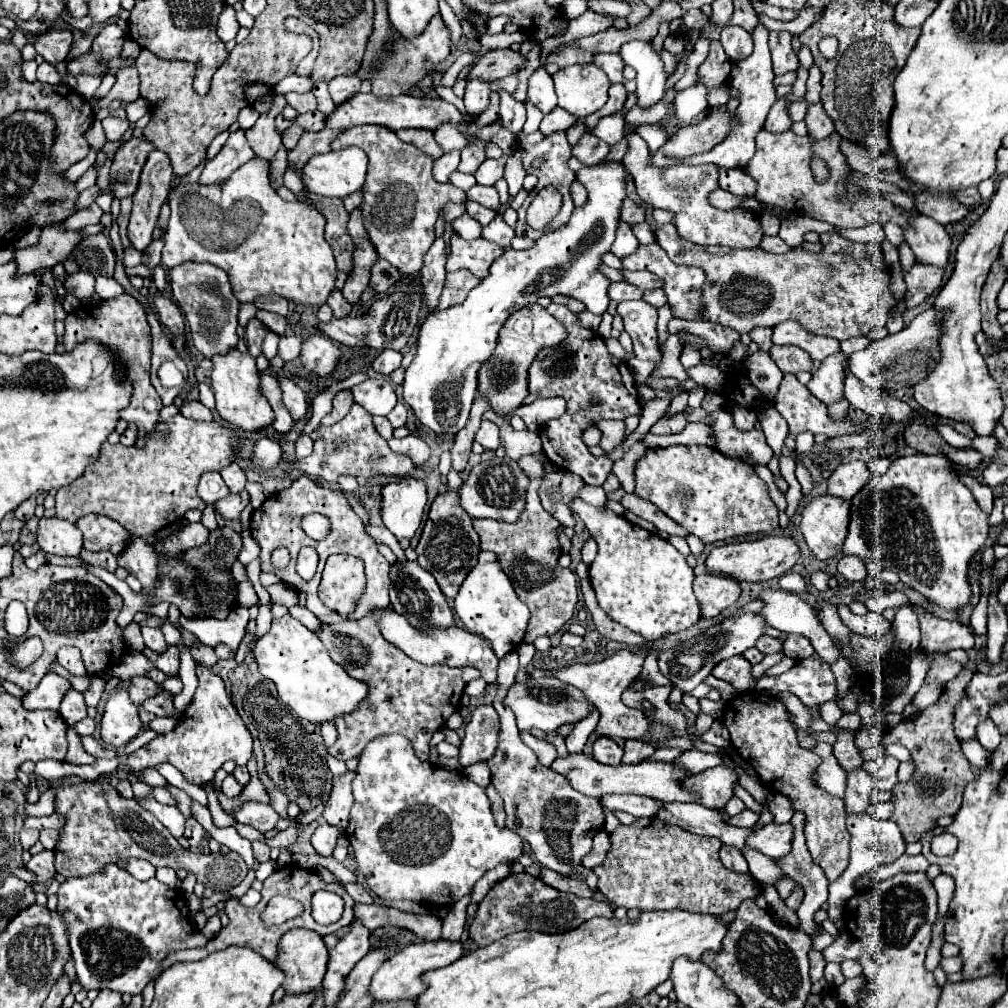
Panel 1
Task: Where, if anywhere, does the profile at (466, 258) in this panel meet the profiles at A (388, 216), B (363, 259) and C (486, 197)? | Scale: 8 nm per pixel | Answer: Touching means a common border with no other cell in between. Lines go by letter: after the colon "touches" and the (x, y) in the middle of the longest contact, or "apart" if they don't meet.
A: apart
B: apart
C: apart

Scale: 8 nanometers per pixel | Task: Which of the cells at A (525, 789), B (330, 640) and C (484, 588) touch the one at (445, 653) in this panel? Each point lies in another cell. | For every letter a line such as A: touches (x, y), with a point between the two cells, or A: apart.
A: touches (496, 669)
B: touches (415, 660)
C: touches (485, 639)

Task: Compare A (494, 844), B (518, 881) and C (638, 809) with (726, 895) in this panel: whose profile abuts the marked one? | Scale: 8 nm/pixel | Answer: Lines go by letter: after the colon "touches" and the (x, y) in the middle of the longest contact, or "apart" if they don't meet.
A: apart
B: touches (609, 903)
C: touches (645, 817)

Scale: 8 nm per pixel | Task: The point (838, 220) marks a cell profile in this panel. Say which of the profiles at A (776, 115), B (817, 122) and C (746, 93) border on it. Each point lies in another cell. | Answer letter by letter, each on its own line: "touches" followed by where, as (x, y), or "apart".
A: touches (776, 132)
B: touches (819, 140)
C: touches (755, 147)

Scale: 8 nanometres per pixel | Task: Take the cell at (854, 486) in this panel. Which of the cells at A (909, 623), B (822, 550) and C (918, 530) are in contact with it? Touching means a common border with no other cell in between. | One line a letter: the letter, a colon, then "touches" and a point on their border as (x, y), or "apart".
A: apart
B: touches (836, 496)
C: touches (861, 488)

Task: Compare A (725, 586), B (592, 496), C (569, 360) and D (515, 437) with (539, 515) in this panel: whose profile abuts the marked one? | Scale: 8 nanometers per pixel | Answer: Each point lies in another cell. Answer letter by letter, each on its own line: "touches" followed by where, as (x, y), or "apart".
A: apart
B: apart
C: touches (546, 458)
D: touches (529, 454)

